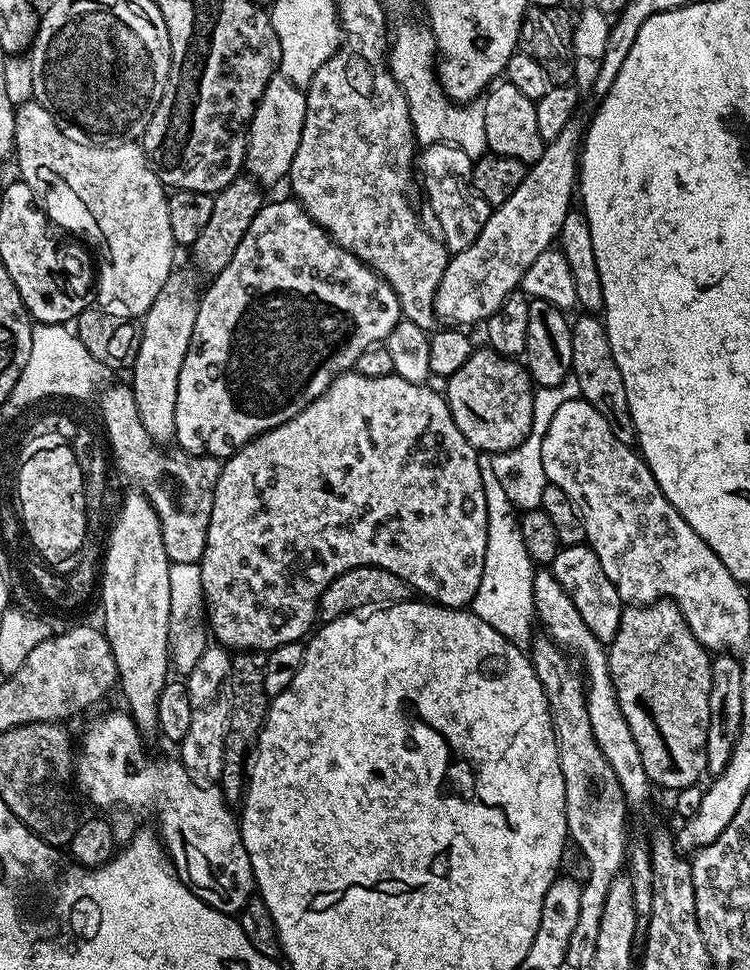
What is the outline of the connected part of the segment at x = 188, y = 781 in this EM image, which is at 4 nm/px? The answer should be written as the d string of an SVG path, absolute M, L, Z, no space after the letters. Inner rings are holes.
M127 711L112 712L109 716L94 721L89 726L84 741L81 744L79 741L78 751L74 756L74 780L79 791L84 791L92 804L120 804L116 806L123 806L128 810L156 808L156 816L160 819L159 839L181 880L187 883L188 889L199 900L218 910L229 914L240 913L248 901L253 899L254 881L250 858L240 837L237 813L215 783L204 783L195 779L184 769L179 759L155 760L150 753L144 752L144 740L145 737Z

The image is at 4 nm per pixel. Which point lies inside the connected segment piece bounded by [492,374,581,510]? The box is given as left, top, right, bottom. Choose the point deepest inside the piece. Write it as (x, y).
(519, 471)

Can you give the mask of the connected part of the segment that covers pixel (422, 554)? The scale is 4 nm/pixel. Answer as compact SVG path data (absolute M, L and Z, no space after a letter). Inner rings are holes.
M349 370L334 378L332 385L314 402L310 402L302 414L290 418L290 422L282 426L271 428L269 432L263 432L223 461L218 482L214 486L214 506L210 510L210 526L206 530L206 550L199 566L202 570L206 624L215 643L240 654L267 654L278 646L286 646L286 642L303 641L313 631L312 623L318 620L322 590L326 590L326 586L330 586L338 574L346 574L346 570L354 570L358 566L390 570L390 574L398 574L398 578L405 580L413 593L427 598L431 603L444 608L464 608L471 605L478 582L482 582L485 562L486 494L478 466L478 452L464 437L462 430L458 430L447 399L441 393L439 396L428 384L406 382L406 378L395 374L366 378Z

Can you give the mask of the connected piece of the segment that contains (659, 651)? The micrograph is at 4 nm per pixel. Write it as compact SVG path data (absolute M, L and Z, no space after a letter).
M655 600L652 604L637 604L625 607L618 626L618 634L612 639L612 643L608 648L608 669L610 670L612 685L616 691L616 697L622 706L622 714L626 718L626 726L630 726L630 734L634 734L634 742L638 742L638 754L642 754L642 766L646 766L646 774L649 780L652 781L653 785L660 787L661 784L664 788L672 788L671 790L699 785L702 780L700 775L703 777L708 771L706 766L706 726L710 726L712 656L708 649L703 648L698 640L694 638L690 626L686 626L678 606L673 604L671 600Z

